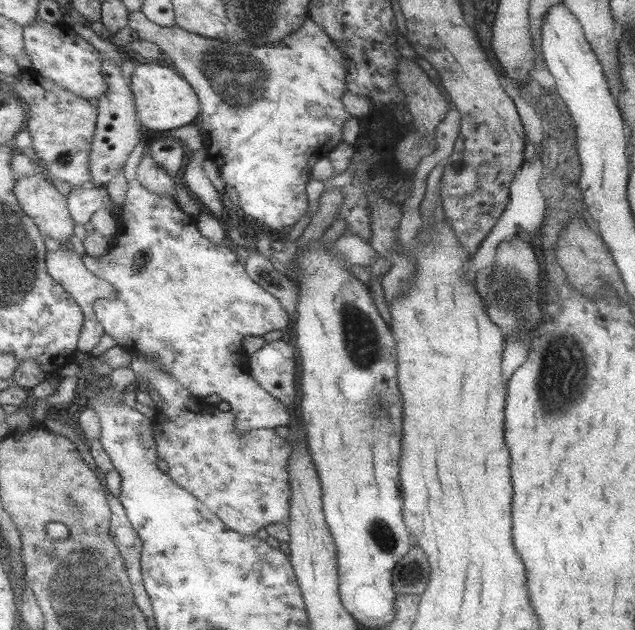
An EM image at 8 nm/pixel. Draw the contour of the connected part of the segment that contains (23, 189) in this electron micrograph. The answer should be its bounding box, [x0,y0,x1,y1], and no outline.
[16,174,77,245]

